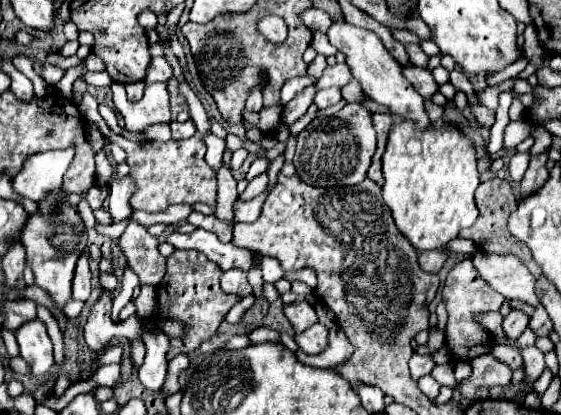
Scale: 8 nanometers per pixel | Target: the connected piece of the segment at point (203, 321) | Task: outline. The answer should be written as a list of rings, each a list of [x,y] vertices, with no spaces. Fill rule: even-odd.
[[[174,251],[168,257],[168,269],[162,279],[162,283],[156,287],[158,293],[158,315],[152,319],[152,327],[156,329],[158,319],[180,319],[186,323],[186,337],[184,341],[180,339],[170,339],[170,351],[168,359],[172,359],[178,353],[190,353],[200,347],[202,341],[210,339],[220,323],[224,321],[224,315],[230,311],[230,307],[240,301],[236,295],[228,295],[220,289],[220,267],[206,259],[206,255],[198,251]]]

